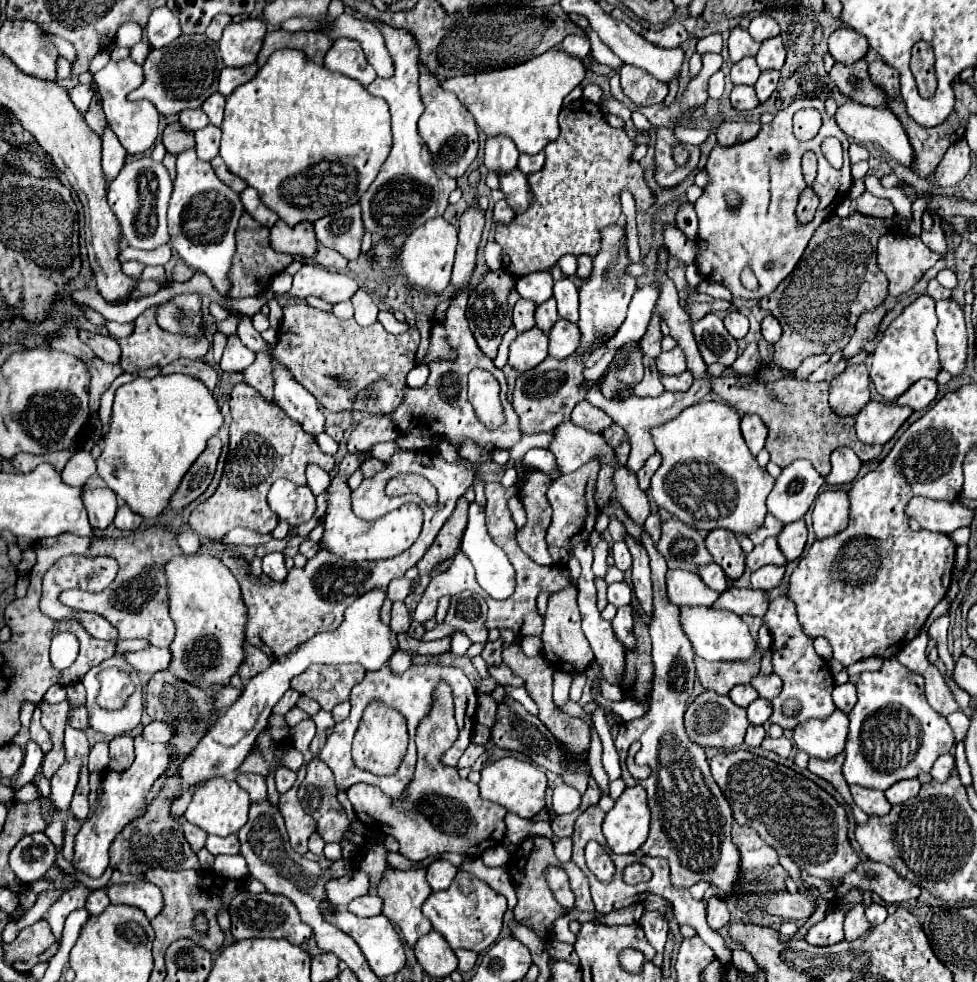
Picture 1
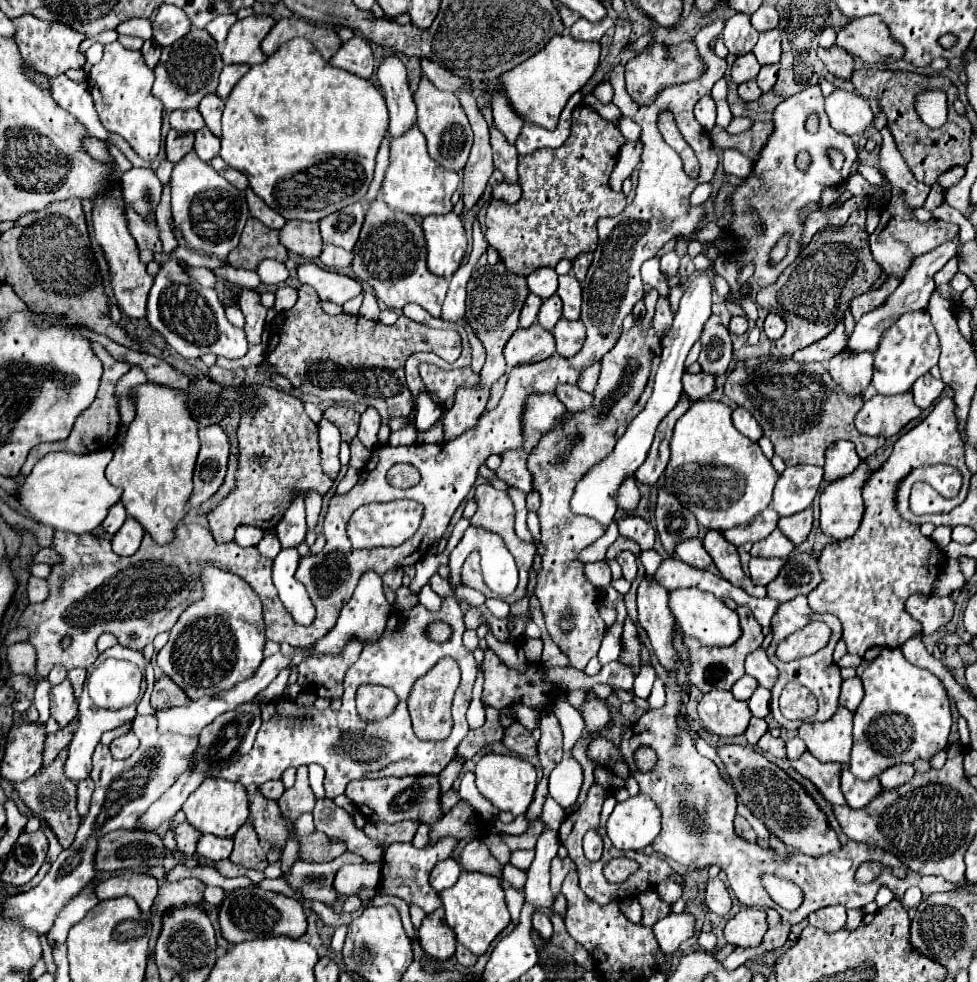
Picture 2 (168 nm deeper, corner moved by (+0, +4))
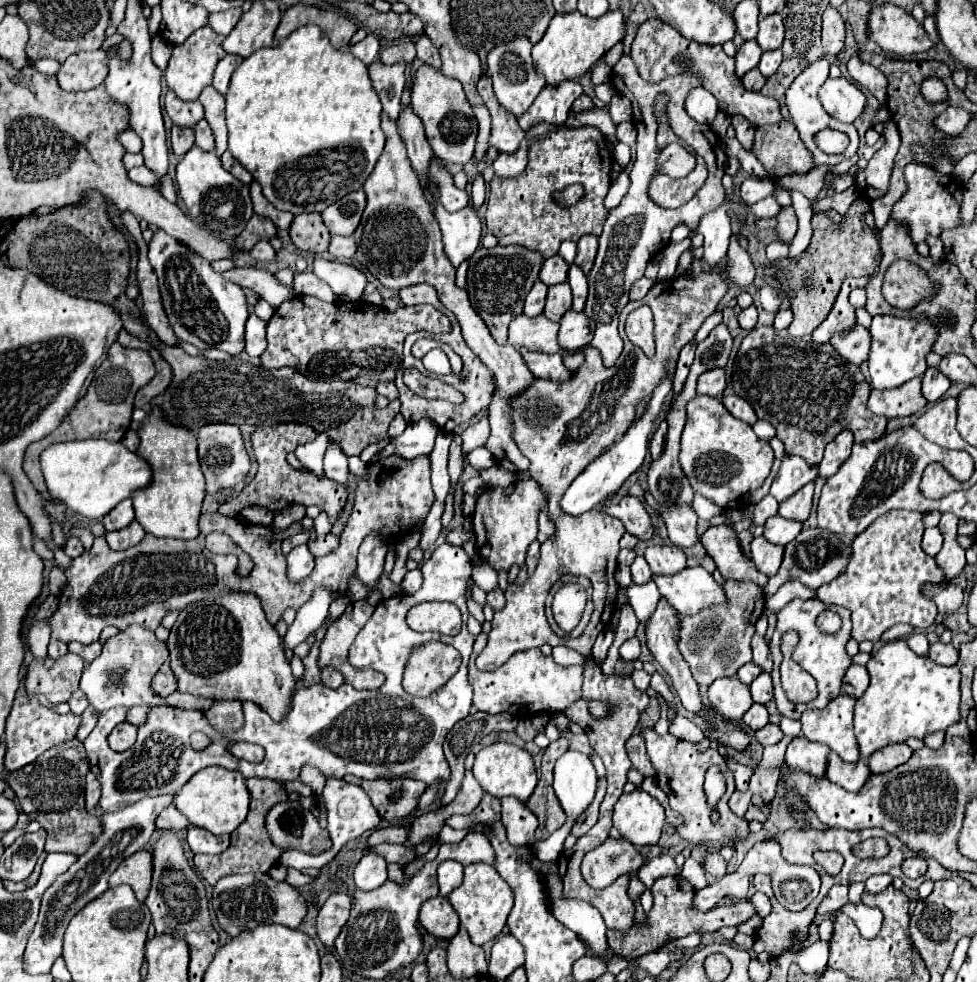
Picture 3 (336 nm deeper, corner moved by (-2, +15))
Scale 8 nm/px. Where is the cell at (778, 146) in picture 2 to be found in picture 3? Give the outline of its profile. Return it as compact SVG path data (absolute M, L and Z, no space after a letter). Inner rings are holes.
M826 58L818 60L816 64L810 64L810 66L808 66L808 68L806 68L806 70L804 70L804 72L802 72L802 74L790 84L790 88L786 90L786 108L788 108L790 116L792 116L792 122L794 122L796 130L798 130L798 134L800 134L802 142L806 144L806 148L808 148L810 154L812 154L814 168L818 168L818 166L822 166L822 164L826 164L826 166L836 166L836 164L840 164L842 160L852 158L852 156L856 154L856 150L858 150L858 132L856 132L856 128L854 128L852 124L846 124L840 122L840 120L834 120L830 114L824 112L824 108L822 108L822 104L820 104L820 100L818 100L818 88L826 82L826 78L828 78L828 68L830 68L830 62L828 62ZM824 128L834 128L834 130L848 132L850 146L848 146L844 154L828 156L828 154L824 154L824 152L820 152L820 150L816 148L816 144L814 144L812 138L814 138L814 134L816 134L818 130L824 130Z

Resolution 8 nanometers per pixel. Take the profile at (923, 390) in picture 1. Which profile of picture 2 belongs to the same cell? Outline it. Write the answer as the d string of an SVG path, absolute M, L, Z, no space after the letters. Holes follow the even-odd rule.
M930 373L920 377L914 387L912 387L912 393L914 393L914 403L920 407L920 409L928 409L938 397L940 393L944 391L944 383L940 379L934 379Z

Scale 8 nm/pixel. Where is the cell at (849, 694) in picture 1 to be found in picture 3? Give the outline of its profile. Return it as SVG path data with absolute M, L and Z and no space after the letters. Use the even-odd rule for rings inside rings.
M852 664L846 670L842 692L852 696L852 698L860 698L866 692L866 688L868 688L868 672L866 672L866 668Z

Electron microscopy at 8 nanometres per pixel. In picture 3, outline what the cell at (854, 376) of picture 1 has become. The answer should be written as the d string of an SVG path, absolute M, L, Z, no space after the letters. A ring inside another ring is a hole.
M856 324L854 328L844 330L844 332L836 334L834 338L830 338L830 344L840 352L840 356L844 360L850 360L852 364L860 366L870 356L872 340L870 340L870 332Z

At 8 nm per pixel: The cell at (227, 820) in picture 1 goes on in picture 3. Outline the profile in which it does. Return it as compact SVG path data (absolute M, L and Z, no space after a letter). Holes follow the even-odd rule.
M210 766L202 772L196 772L186 786L176 794L174 806L190 820L192 826L210 830L212 834L230 834L234 832L248 814L250 792L246 788L246 778L240 772Z

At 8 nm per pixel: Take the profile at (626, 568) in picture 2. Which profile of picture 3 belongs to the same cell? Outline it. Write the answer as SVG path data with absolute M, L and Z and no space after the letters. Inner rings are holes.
M636 556L634 562L632 562L632 566L630 566L630 570L632 570L632 580L634 580L634 584L642 584L642 582L646 582L646 580L652 578L650 566L646 564L644 556Z

